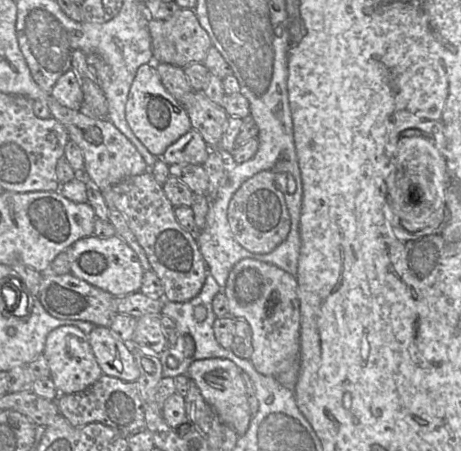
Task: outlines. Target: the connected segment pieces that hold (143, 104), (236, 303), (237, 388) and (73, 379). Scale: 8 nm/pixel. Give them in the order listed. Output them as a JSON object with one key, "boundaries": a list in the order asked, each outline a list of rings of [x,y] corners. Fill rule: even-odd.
{"boundaries":[[[[154,61],[137,69],[125,106],[125,118],[137,139],[156,157],[192,129],[184,107],[162,85]]],[[[244,258],[230,270],[221,292],[226,296],[229,315],[246,320],[252,332],[253,353],[249,360],[257,372],[263,375],[274,375],[277,366],[284,360],[299,356],[300,349],[300,301],[298,298],[296,277],[283,269],[252,258]]],[[[208,358],[193,361],[186,375],[197,385],[206,402],[237,435],[245,434],[249,428],[251,412],[247,389],[242,378],[242,370],[226,358]]],[[[63,325],[52,330],[46,338],[43,355],[50,368],[50,378],[60,394],[81,392],[94,384],[102,375],[88,335],[72,325]]]]}

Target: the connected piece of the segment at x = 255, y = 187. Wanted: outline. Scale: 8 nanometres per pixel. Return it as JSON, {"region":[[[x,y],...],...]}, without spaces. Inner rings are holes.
{"region":[[[272,170],[259,172],[239,187],[230,200],[227,216],[236,241],[254,253],[272,252],[291,230],[285,194],[276,186],[276,173]]]}

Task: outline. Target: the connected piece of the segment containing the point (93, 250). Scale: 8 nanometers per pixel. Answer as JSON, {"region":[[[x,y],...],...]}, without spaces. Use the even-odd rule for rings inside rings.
{"region":[[[91,235],[79,239],[66,250],[70,274],[114,296],[139,292],[145,270],[135,251],[119,236],[99,238]]]}

